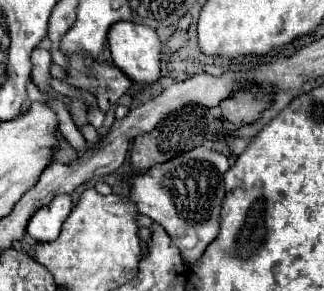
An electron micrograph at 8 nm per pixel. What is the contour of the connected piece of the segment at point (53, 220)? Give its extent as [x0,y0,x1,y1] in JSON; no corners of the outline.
[27,195,73,243]

